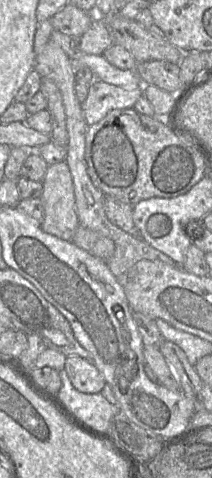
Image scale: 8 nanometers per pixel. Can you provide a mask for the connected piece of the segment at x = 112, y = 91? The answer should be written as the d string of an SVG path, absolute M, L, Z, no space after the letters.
M95 80L88 88L87 98L81 103L85 121L90 126L111 110L133 108L142 95L143 87L125 89Z

